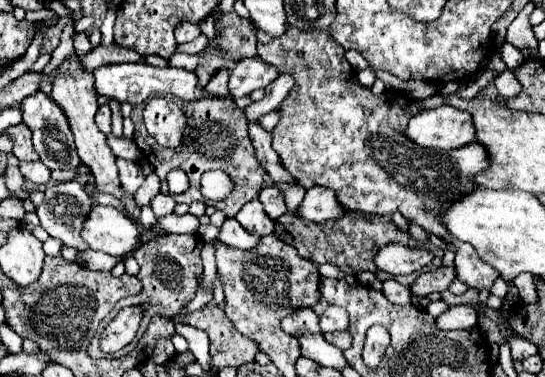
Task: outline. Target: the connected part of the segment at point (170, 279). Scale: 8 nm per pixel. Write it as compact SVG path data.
M164 235L160 241L148 241L136 251L136 261L140 263L140 273L138 279L142 281L142 291L132 299L132 303L126 305L142 305L142 321L140 329L130 345L126 345L118 353L110 353L108 357L124 357L136 347L136 341L144 335L152 315L162 313L168 317L178 315L196 295L196 277L202 273L202 259L200 259L200 249L202 249L202 239L198 235Z

